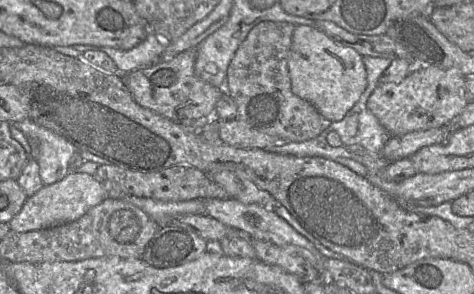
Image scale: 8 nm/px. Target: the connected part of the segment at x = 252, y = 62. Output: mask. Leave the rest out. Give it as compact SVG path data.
M260 22L253 27L235 52L226 73L225 93L236 103L236 120L249 128L285 142L311 140L326 130L331 121L291 90L288 56L295 25Z

